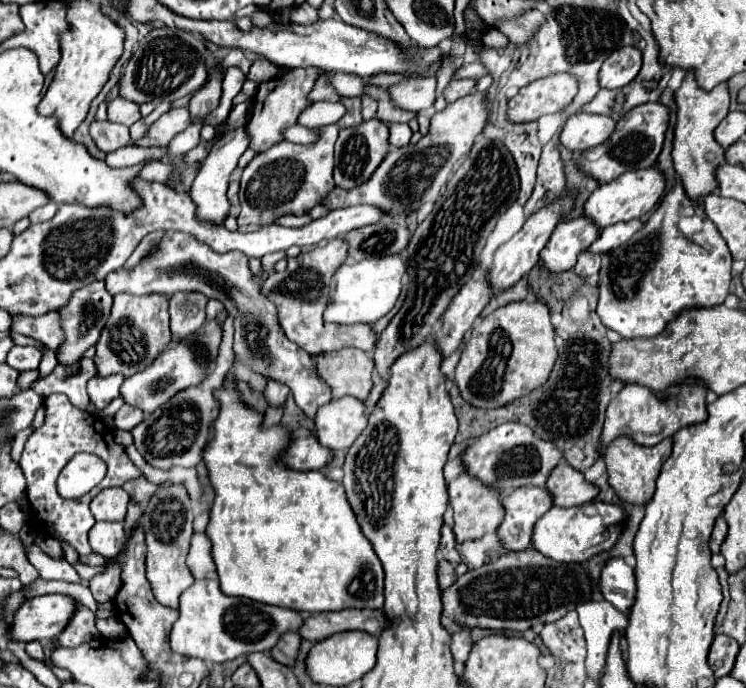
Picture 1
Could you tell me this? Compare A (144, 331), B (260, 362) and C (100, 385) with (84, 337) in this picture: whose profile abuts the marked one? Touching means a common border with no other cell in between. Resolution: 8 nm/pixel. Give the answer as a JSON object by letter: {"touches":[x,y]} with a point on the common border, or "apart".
{"A":{"touches":[106,321]},"B":{"touches":[107,290]},"C":"apart"}

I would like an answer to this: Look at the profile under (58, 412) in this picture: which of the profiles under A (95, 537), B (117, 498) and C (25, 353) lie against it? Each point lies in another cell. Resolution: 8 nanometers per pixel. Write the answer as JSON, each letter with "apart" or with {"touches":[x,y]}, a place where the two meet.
{"A":{"touches":[87,537]},"B":{"touches":[95,496]},"C":"apart"}

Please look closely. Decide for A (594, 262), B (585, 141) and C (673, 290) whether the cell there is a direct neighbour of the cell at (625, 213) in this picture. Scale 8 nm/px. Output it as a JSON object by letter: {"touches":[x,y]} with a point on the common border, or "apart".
{"A":"apart","B":"apart","C":{"touches":[658,203]}}

